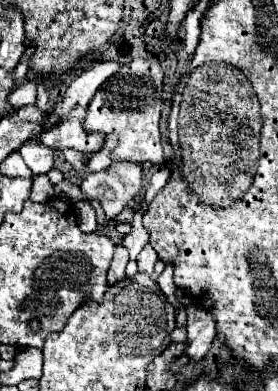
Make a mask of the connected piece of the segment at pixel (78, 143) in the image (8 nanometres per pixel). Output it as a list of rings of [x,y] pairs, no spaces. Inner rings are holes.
[[[65,120],[41,134],[41,142],[53,150],[73,148],[73,150],[81,150],[87,154],[103,150],[105,138],[107,134],[87,132],[81,120]]]

